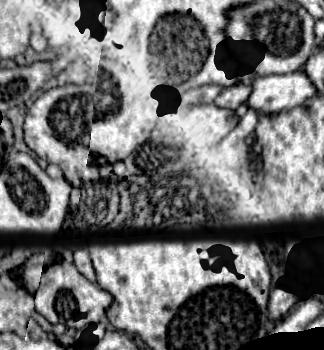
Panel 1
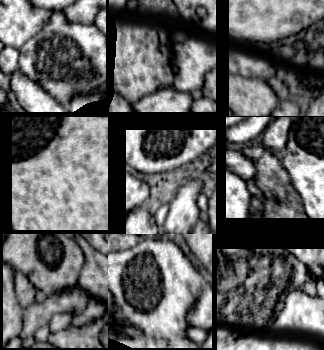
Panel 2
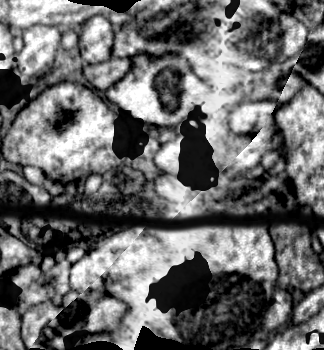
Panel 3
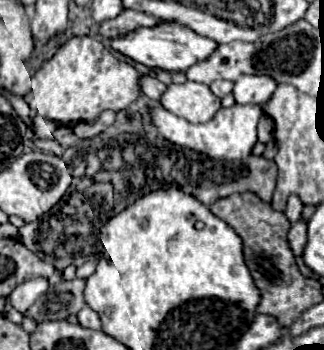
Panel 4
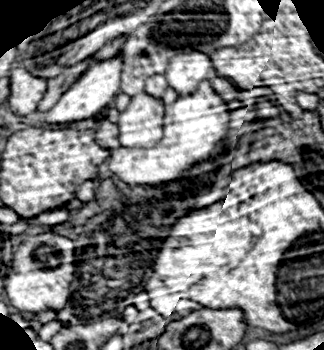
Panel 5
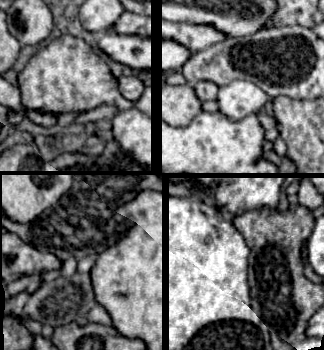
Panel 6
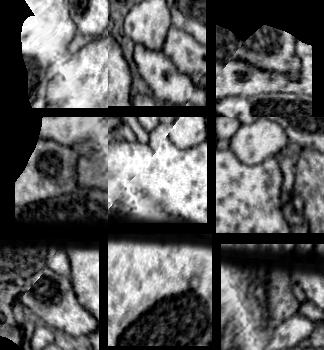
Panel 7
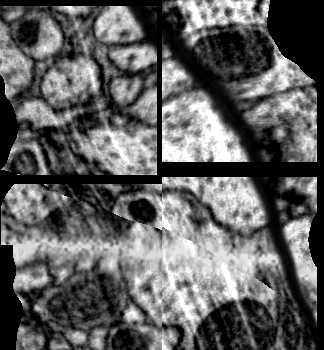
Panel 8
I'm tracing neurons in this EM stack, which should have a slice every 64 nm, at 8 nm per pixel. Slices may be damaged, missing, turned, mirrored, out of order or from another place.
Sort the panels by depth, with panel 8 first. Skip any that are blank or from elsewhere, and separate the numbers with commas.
8, 7, 6, 5, 4, 3, 2, 1

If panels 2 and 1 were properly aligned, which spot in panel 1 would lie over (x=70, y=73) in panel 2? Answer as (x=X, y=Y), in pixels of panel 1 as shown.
(x=258, y=10)

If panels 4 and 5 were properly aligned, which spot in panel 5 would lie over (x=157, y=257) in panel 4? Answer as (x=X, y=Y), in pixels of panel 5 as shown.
(x=236, y=243)

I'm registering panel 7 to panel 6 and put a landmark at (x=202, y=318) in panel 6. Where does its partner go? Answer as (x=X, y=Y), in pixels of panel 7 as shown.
(x=157, y=291)

